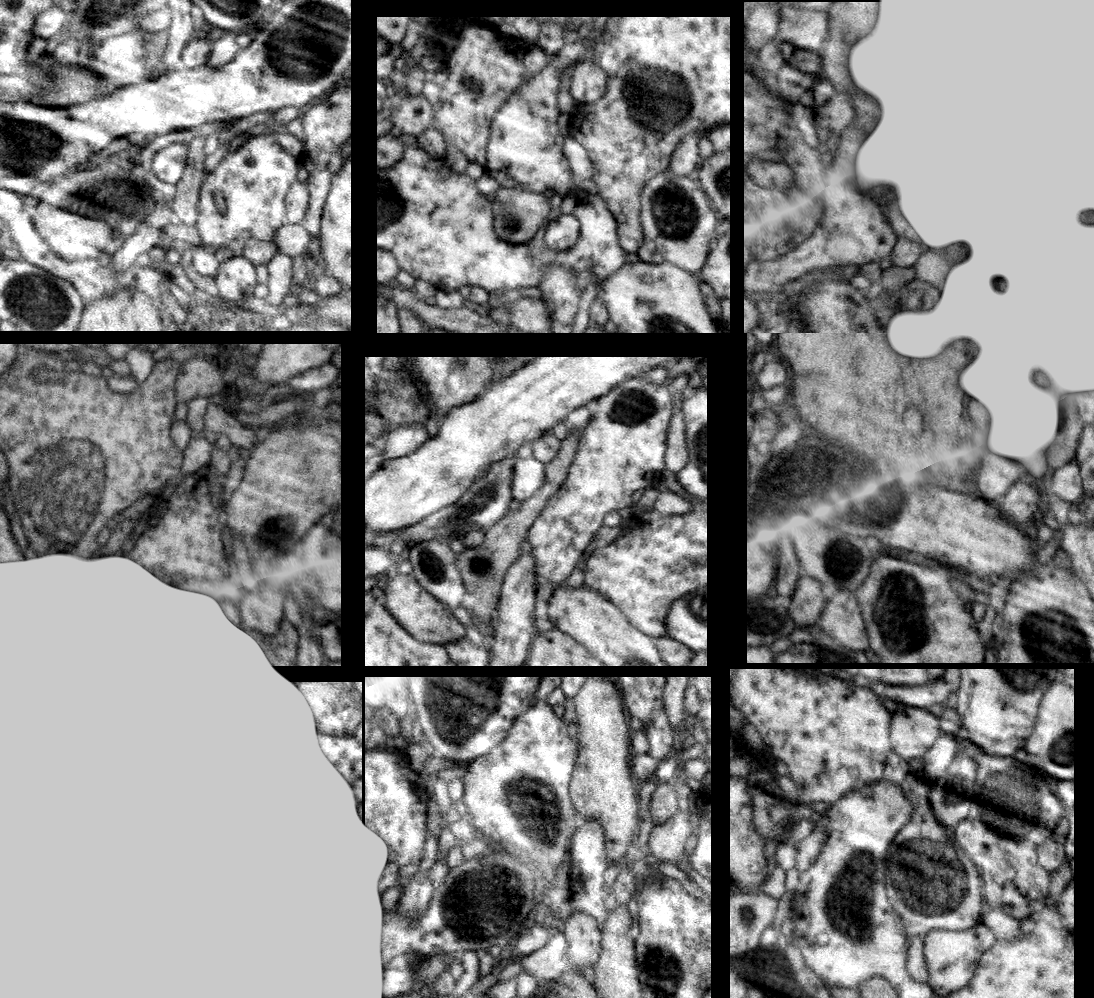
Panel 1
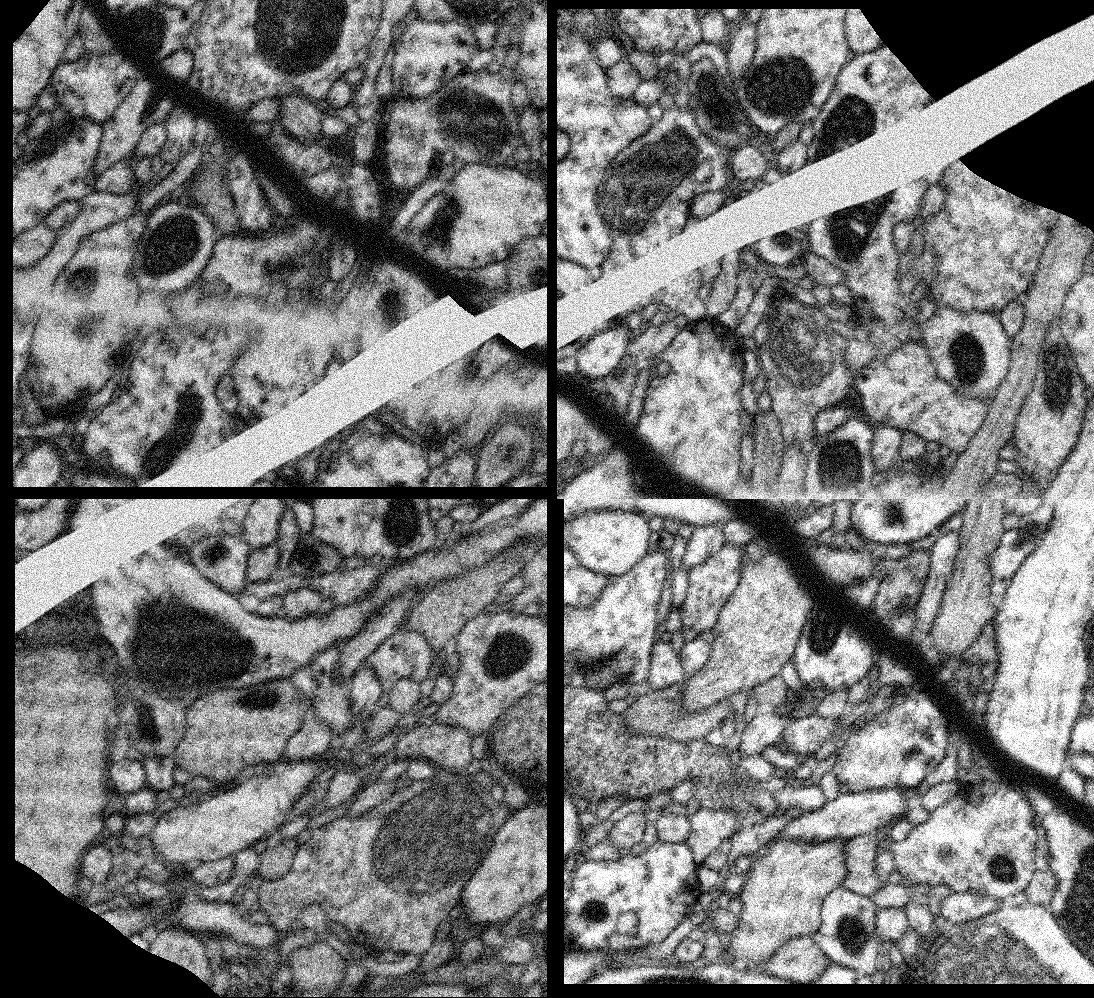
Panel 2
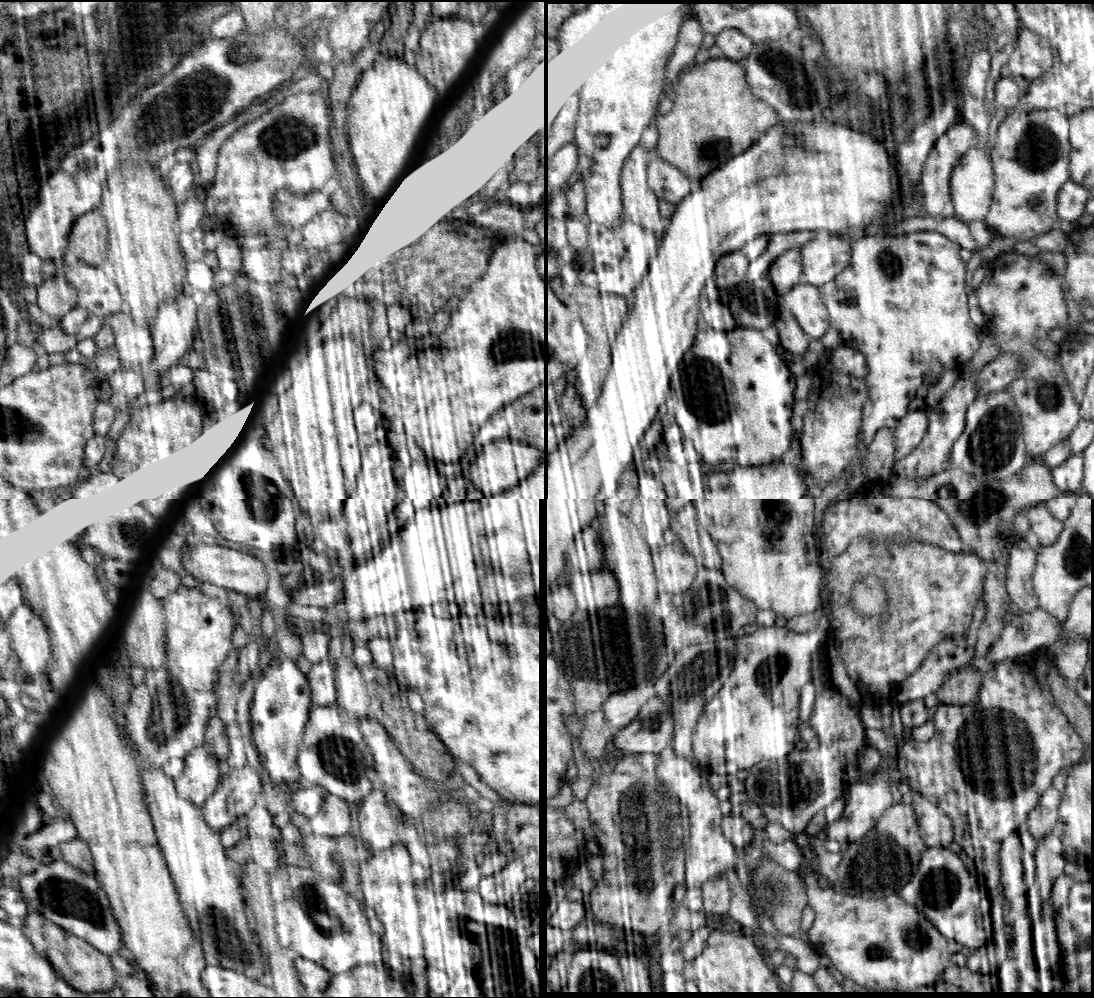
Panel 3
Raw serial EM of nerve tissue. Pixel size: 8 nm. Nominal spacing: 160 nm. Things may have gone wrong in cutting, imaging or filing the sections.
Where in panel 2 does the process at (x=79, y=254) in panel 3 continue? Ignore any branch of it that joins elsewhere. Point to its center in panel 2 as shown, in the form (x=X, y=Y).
(x=799, y=959)

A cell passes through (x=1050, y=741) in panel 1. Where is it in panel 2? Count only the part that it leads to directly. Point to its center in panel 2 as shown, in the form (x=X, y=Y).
(x=98, y=209)

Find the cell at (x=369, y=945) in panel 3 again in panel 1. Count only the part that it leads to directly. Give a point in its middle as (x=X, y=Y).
(x=697, y=621)

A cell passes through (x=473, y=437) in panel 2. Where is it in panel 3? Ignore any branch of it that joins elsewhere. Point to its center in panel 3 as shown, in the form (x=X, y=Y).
(x=687, y=527)

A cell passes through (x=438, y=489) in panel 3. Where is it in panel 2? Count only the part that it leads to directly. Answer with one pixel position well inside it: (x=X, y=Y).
(x=704, y=539)

